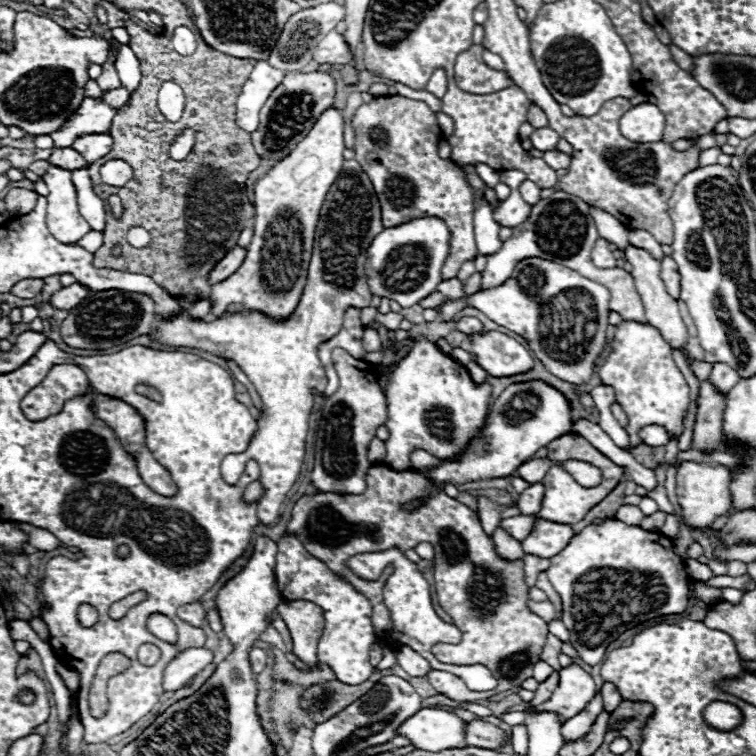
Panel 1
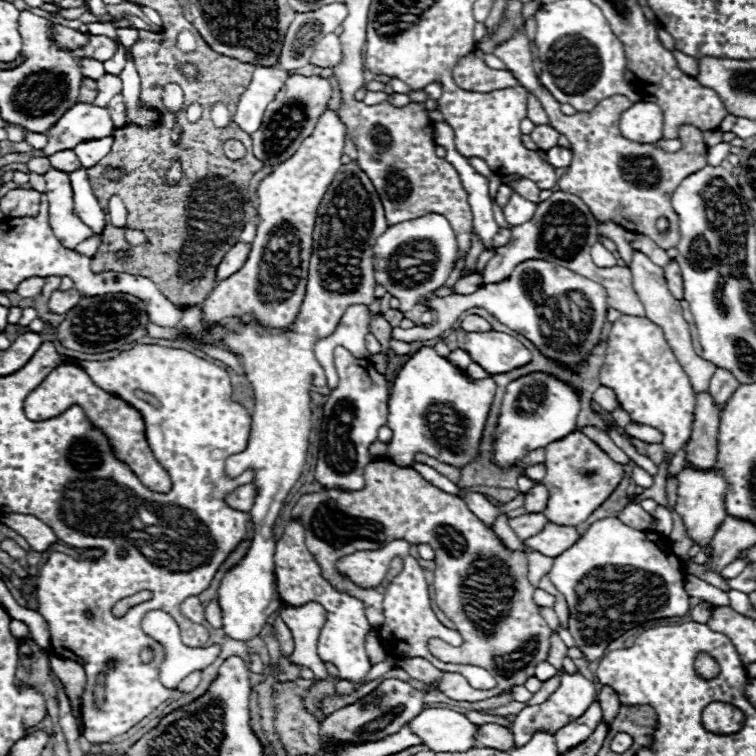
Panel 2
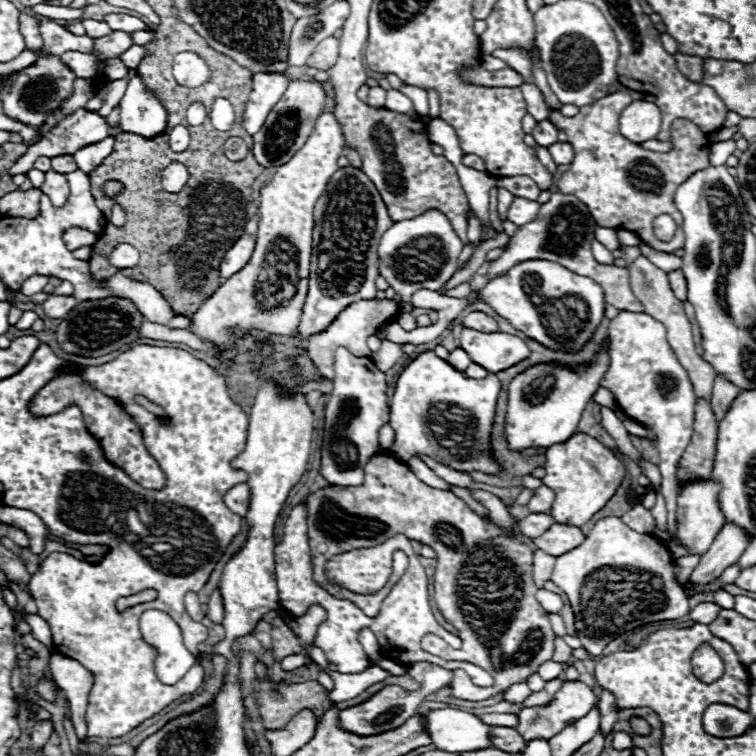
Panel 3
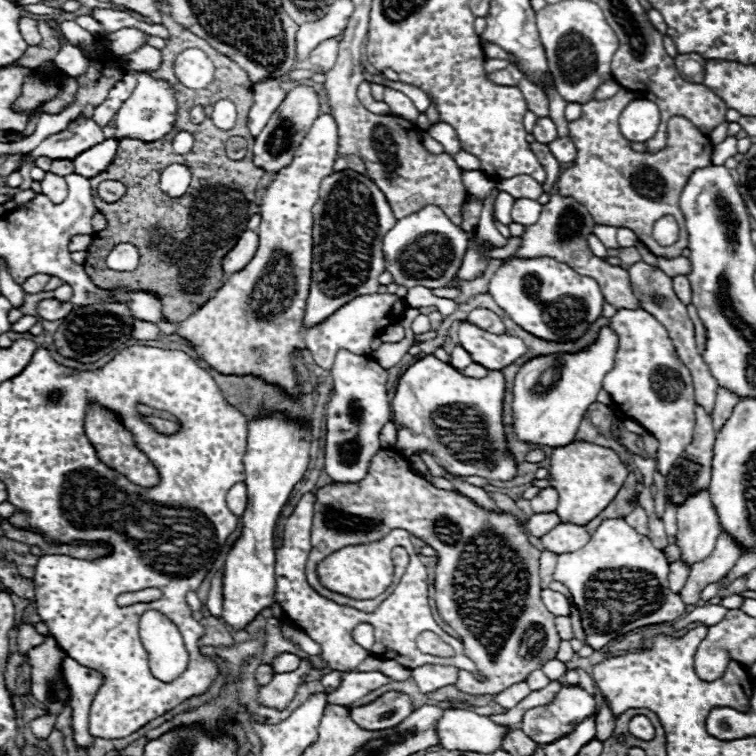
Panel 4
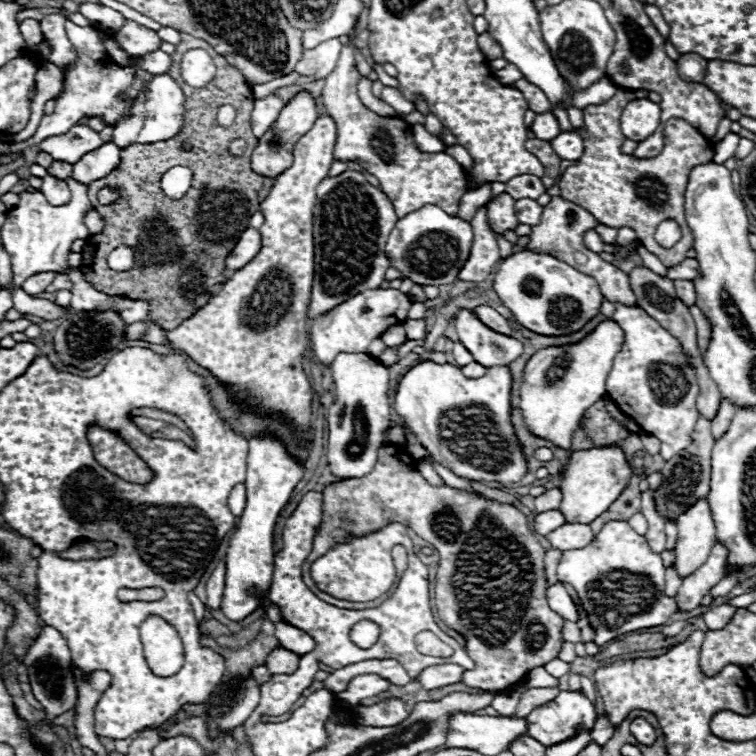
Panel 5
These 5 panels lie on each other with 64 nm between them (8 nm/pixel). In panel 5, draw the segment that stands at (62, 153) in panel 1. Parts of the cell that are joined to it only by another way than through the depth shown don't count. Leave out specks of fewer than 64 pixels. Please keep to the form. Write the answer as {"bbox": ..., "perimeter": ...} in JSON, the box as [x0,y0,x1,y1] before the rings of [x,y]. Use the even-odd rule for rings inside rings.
{"bbox":[48,160,72,180],"perimeter":[[[54,160],[54,164],[48,168],[48,174],[64,180],[64,178],[68,178],[68,176],[72,174],[72,166],[66,164],[66,162],[56,162],[56,160]]]}

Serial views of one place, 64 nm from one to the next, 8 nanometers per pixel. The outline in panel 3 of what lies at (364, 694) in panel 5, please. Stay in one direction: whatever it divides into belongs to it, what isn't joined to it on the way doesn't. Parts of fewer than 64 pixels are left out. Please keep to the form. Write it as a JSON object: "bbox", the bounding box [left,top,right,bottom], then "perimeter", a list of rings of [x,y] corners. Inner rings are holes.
{"bbox":[328,666,388,702],"perimeter":[[[372,666],[366,672],[352,676],[352,674],[340,674],[340,672],[328,672],[334,680],[334,690],[330,694],[330,698],[334,702],[342,702],[342,700],[350,700],[354,696],[358,696],[362,690],[366,690],[370,684],[376,684],[380,680],[388,678],[388,672],[382,670],[380,666]]]}

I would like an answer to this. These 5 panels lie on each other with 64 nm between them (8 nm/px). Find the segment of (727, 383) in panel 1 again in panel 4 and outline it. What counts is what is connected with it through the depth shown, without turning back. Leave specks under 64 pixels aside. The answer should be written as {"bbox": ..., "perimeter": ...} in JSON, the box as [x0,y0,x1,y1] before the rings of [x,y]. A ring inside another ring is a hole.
{"bbox":[712,386,738,432],"perimeter":[[[718,386],[716,402],[714,402],[714,410],[712,410],[712,420],[714,420],[714,430],[716,432],[724,426],[726,418],[732,414],[736,402],[738,402],[738,396],[734,396],[734,392]]]}

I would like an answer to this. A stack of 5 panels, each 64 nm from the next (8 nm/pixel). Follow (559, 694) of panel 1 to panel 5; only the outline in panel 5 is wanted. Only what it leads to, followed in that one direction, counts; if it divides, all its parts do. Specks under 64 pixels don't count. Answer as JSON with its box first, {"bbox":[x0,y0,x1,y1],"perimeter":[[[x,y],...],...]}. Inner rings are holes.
{"bbox":[526,690,596,746],"perimeter":[[[562,690],[552,702],[534,708],[526,720],[526,734],[544,746],[552,746],[572,738],[580,728],[592,728],[596,722],[596,710],[582,692]]]}

